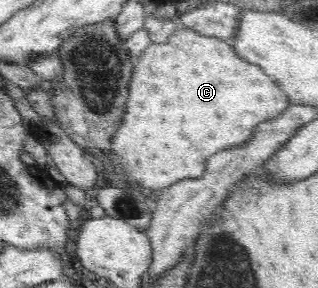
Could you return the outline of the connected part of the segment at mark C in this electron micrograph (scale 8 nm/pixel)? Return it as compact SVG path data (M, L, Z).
M179 26L169 40L164 43L151 43L143 52L138 56L134 63L133 78L131 78L131 86L129 86L129 98L127 98L127 110L123 114L123 122L119 124L119 130L113 134L113 140L110 141L109 151L105 153L110 156L111 164L115 169L113 180L117 180L120 184L128 187L134 187L145 195L149 189L164 189L176 182L188 178L199 178L205 168L205 160L215 154L221 152L225 148L236 147L243 144L253 136L253 130L259 122L269 122L277 116L281 116L283 111L291 106L291 102L287 94L281 90L279 85L260 67L256 64L251 64L243 60L240 56L235 54L233 47L228 41L223 39L203 36L201 33L194 31L191 28Z

